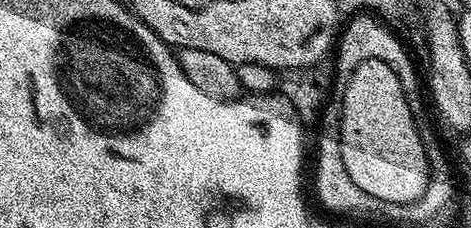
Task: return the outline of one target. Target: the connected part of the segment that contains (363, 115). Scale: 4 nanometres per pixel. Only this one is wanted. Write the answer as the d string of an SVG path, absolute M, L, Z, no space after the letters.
M381 59L362 61L362 65L358 65L358 69L354 69L354 73L348 76L338 134L342 165L346 165L346 173L350 173L350 178L354 180L354 185L358 185L358 189L370 193L370 197L378 197L378 201L391 203L413 203L418 201L418 197L422 197L422 193L426 193L428 184L426 149L420 140L408 98L402 89L402 81L398 81L394 69L390 69L386 61Z

